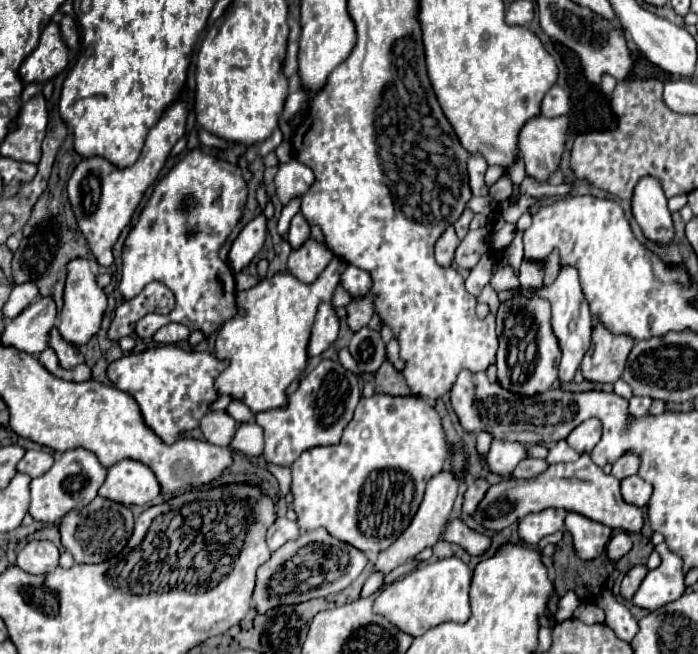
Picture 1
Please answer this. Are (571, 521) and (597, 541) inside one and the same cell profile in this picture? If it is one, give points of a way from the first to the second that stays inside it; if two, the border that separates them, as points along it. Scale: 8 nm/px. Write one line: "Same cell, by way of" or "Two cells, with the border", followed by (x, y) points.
Same cell, by way of (587, 529)

